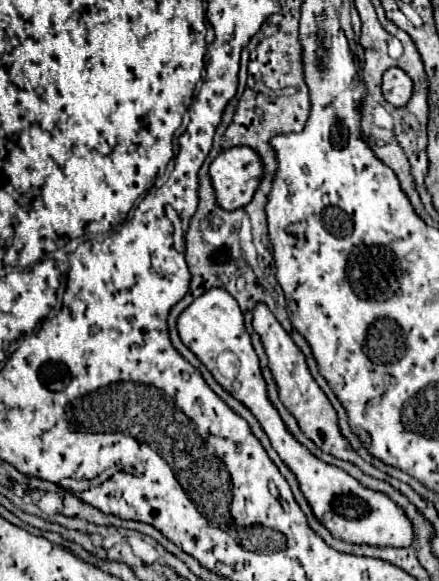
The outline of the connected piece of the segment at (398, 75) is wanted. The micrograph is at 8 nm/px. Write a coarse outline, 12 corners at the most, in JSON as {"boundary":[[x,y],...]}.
{"boundary":[[400,68],[382,76],[382,94],[392,106],[412,96],[412,80]]}

